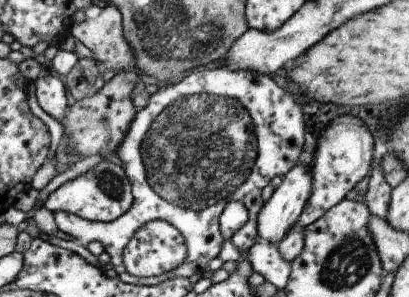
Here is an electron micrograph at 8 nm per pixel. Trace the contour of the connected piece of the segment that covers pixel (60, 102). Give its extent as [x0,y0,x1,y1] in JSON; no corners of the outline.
[33,72,70,124]

